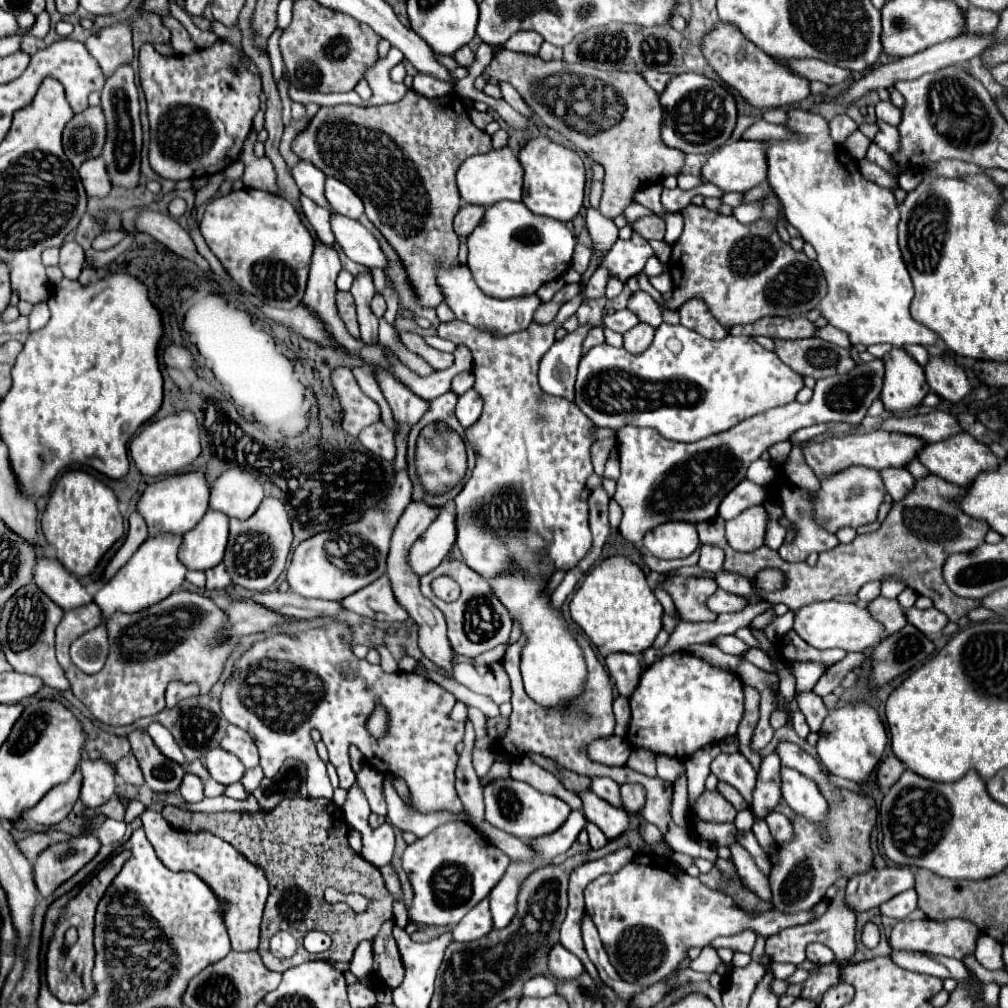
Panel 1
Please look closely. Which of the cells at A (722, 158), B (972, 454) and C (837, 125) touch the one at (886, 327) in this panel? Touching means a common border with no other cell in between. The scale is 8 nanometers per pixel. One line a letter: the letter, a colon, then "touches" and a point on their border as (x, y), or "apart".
A: touches (766, 158)
B: apart
C: touches (830, 134)

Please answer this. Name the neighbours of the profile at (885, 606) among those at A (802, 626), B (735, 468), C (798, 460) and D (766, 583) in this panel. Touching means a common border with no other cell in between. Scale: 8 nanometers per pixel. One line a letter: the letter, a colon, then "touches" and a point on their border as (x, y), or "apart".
A: touches (876, 621)
B: apart
C: apart
D: apart

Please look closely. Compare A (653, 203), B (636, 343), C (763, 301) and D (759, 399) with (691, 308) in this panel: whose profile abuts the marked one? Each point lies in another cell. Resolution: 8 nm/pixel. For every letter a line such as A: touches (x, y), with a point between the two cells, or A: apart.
A: apart
B: apart
C: touches (708, 310)
D: touches (701, 334)

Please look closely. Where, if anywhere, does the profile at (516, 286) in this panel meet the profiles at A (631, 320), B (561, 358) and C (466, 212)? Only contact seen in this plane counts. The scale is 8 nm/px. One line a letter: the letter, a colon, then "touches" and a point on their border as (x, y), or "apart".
A: apart
B: apart
C: touches (478, 223)

